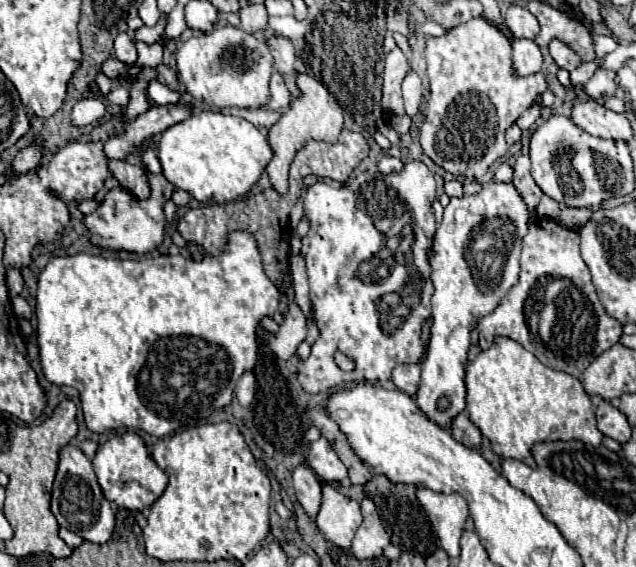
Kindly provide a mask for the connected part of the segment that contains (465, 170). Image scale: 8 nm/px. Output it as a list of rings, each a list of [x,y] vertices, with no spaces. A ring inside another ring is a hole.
[[[476,17],[464,25],[448,29],[442,37],[428,37],[426,41],[426,63],[430,79],[430,99],[426,119],[420,127],[420,145],[424,153],[442,169],[456,177],[480,179],[494,161],[506,155],[504,131],[530,109],[538,95],[548,91],[546,73],[536,73],[526,79],[518,79],[512,73],[510,61],[510,39],[482,17]]]

